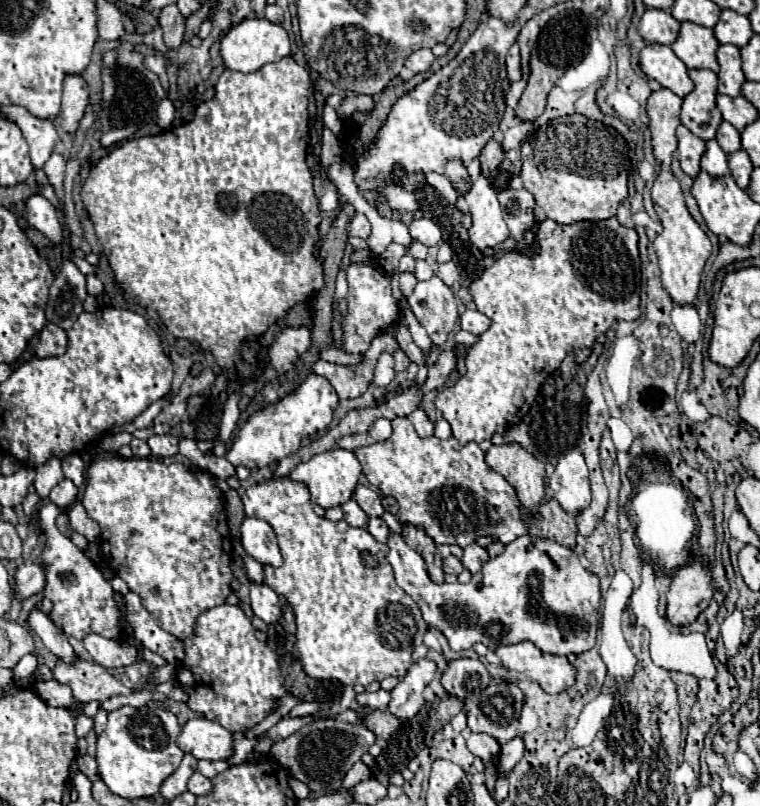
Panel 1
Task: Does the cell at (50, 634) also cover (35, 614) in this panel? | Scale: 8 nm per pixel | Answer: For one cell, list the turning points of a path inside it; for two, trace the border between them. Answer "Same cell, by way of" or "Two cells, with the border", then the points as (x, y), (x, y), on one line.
Same cell, by way of (42, 624)

